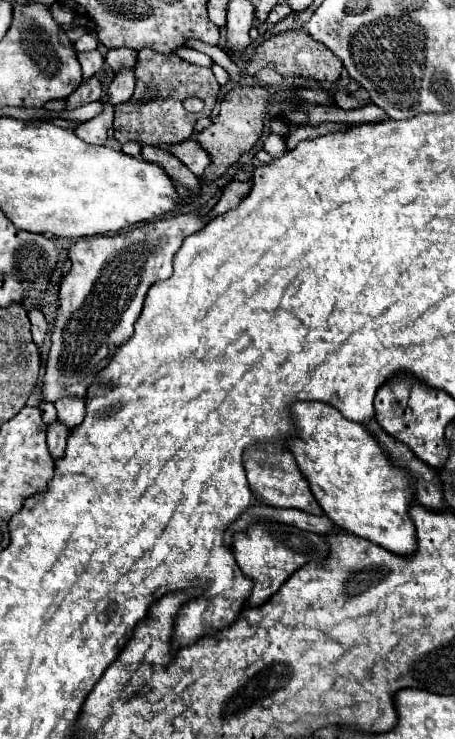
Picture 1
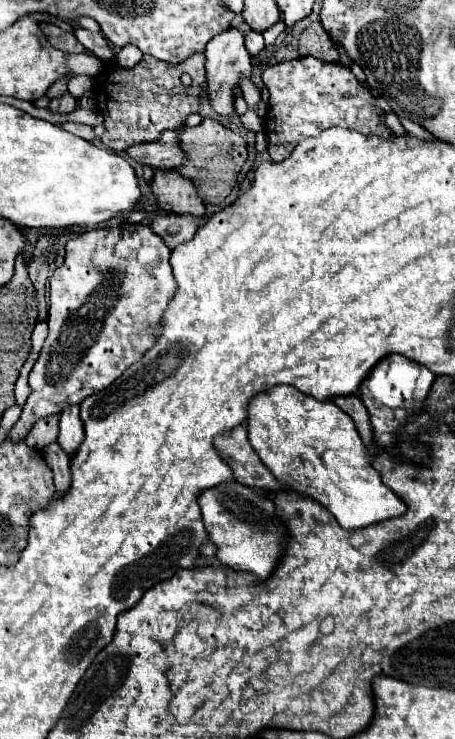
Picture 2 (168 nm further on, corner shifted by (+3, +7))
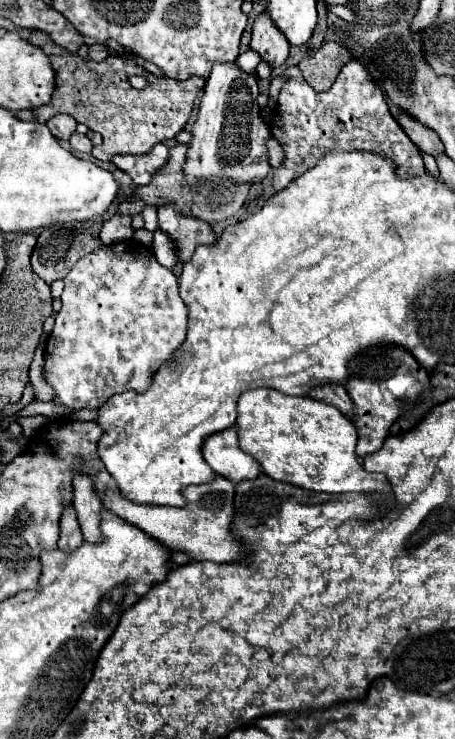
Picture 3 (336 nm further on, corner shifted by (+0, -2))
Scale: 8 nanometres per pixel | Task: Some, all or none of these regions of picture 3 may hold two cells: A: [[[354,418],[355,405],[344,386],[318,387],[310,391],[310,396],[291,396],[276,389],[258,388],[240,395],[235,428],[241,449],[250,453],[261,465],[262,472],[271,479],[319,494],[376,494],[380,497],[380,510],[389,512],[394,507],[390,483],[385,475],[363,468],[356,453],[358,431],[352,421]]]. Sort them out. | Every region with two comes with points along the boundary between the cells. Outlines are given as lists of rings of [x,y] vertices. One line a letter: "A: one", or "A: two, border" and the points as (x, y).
A: two, border (309, 396), (334, 406), (351, 420)

